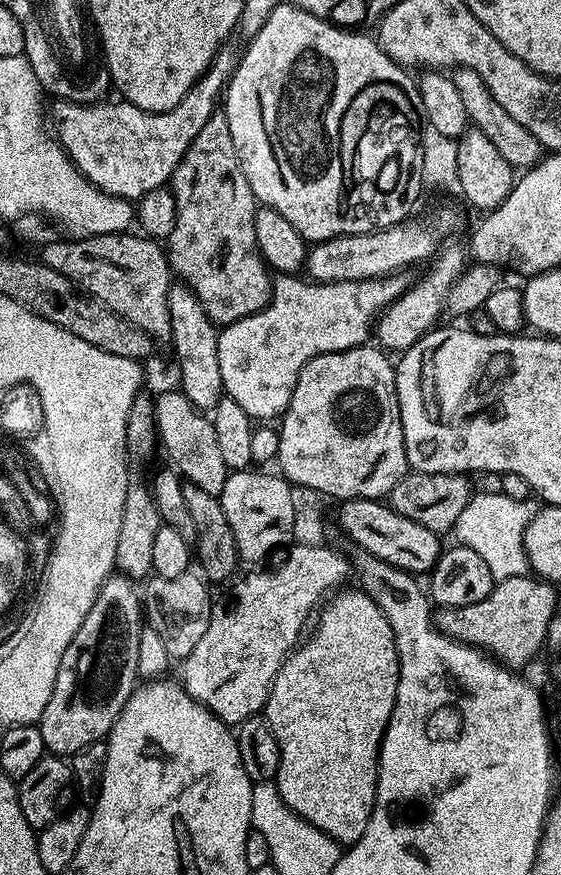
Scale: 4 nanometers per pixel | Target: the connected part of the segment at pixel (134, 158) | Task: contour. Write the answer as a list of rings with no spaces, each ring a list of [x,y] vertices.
[[[231,46],[219,48],[208,67],[196,80],[196,85],[168,112],[144,112],[127,102],[108,104],[93,102],[75,104],[69,100],[56,100],[50,108],[50,128],[54,139],[73,166],[95,188],[111,196],[138,202],[150,190],[165,187],[171,181],[172,171],[186,154],[190,142],[202,130],[232,78],[238,63],[238,52]]]

